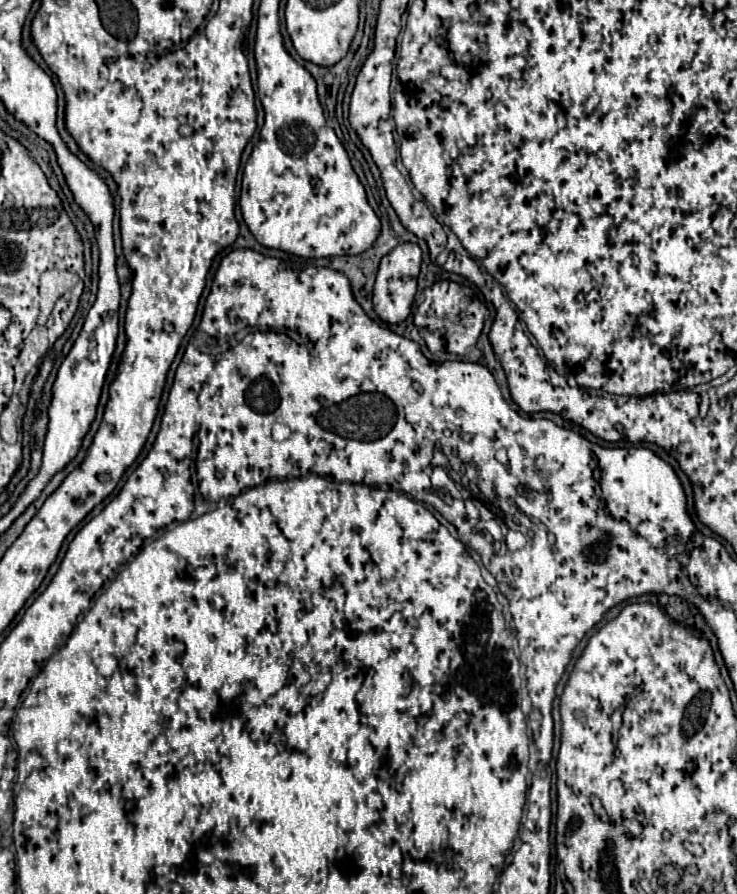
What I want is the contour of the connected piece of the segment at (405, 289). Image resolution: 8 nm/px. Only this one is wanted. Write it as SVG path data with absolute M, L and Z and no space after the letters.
M404 243L394 247L386 257L380 261L377 271L374 289L372 293L372 304L374 313L384 323L400 323L410 314L410 307L417 292L417 278L422 263L422 250L418 244Z

